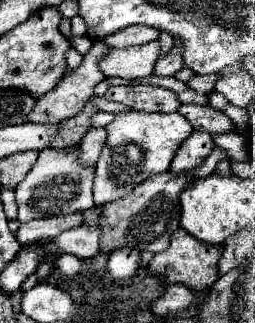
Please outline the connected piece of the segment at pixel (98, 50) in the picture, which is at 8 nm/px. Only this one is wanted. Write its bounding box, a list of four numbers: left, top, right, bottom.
[28,42,110,124]

